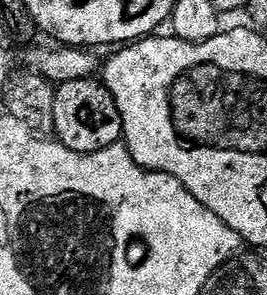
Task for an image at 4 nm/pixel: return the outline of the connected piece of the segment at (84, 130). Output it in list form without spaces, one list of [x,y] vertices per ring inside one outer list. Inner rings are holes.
[[[86,77],[76,81],[64,81],[56,88],[53,103],[54,136],[69,151],[96,153],[120,144],[123,136],[121,111],[102,80]]]

